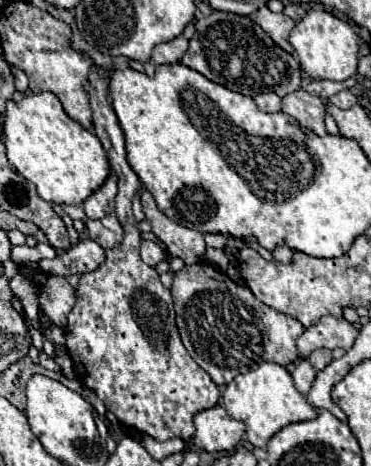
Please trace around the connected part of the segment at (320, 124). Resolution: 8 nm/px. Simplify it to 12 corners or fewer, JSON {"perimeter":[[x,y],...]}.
{"perimeter":[[304,89],[282,99],[282,111],[320,137],[326,105]]}

